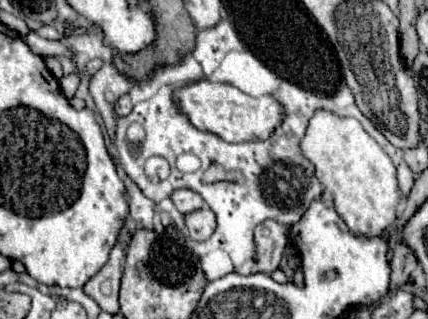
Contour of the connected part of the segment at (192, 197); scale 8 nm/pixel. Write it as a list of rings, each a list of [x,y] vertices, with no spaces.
[[[174,190],[170,198],[172,198],[176,210],[182,214],[200,210],[204,206],[204,200],[196,192],[190,192],[190,190]]]

